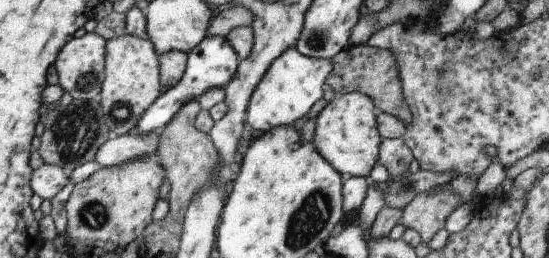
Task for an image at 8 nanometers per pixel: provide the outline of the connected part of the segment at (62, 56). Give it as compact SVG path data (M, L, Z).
M86 32L79 38L69 40L57 54L55 68L59 76L59 86L69 93L73 99L90 101L100 91L104 75L104 56L106 52L106 40L92 32Z

